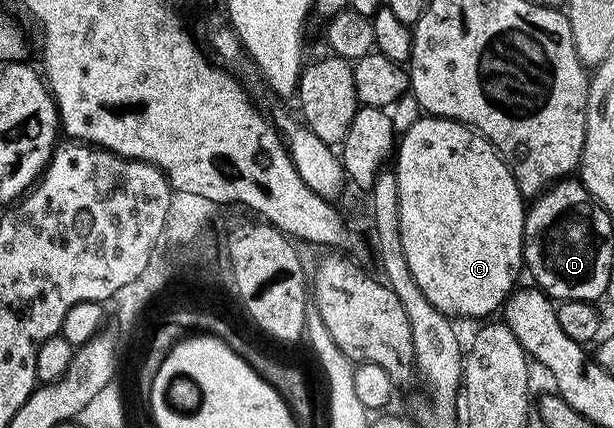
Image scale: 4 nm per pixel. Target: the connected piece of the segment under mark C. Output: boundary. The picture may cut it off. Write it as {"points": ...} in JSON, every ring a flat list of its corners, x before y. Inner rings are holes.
{"points":[[430,115,420,116,419,121,402,134,394,161,401,247,417,287,428,302,448,318,490,318,487,316,502,303,503,296,514,287,519,269,521,273,524,268,525,199,511,169,503,162,503,156,495,150,495,146,471,126]]}

